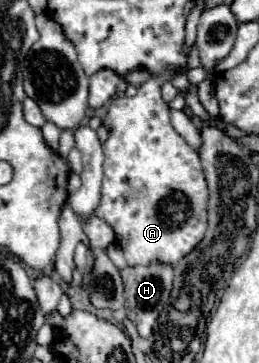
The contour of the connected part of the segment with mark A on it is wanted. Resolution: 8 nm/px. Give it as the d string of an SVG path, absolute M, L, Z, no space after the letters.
M172 67L152 75L134 97L116 97L104 117L110 137L104 143L104 179L96 217L114 229L128 265L144 265L152 259L176 265L202 241L208 225L208 189L200 157L170 125L170 107L160 95L160 87L172 77Z

